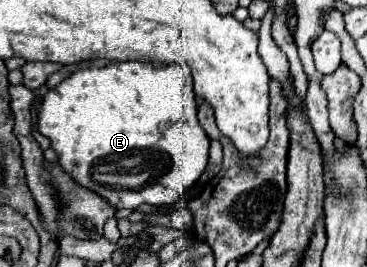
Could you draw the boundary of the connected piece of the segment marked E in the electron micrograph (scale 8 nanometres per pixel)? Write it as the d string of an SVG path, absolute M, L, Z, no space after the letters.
M116 62L104 68L88 68L88 70L78 70L74 72L70 78L62 80L54 90L48 90L48 94L44 96L42 108L40 108L40 132L50 138L52 148L58 152L60 164L62 168L70 174L70 178L80 184L82 188L88 188L90 192L102 196L110 206L114 206L116 210L122 208L138 208L140 204L154 204L154 206L172 206L174 202L182 200L186 190L190 190L196 180L200 178L200 174L204 172L206 164L208 164L208 146L210 146L210 138L206 136L204 128L200 126L198 118L196 118L198 106L196 106L196 96L194 96L194 86L192 86L192 78L190 78L190 70L188 66L178 66L178 64L170 64L166 68L154 68L150 64L142 64L142 62Z

